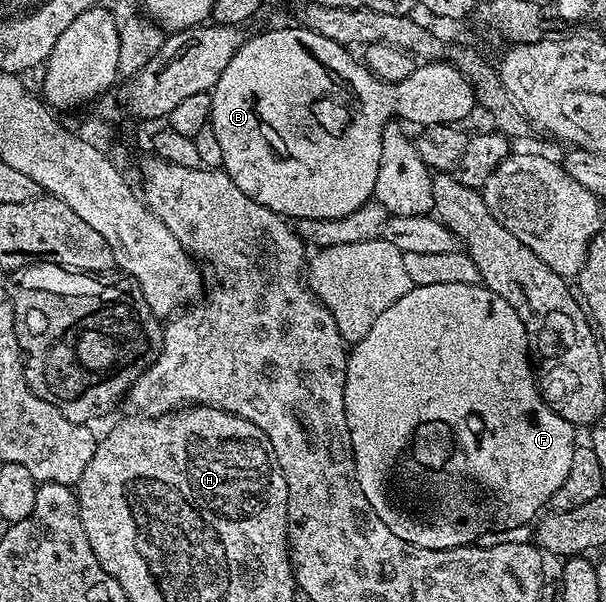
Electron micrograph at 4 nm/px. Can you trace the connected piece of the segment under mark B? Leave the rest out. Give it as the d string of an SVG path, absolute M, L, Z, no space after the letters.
M289 26L290 28L270 28L267 32L258 32L254 37L243 39L236 54L224 66L224 74L220 74L220 82L210 92L210 125L216 130L216 139L220 142L222 168L260 206L268 206L276 214L289 218L291 221L323 220L324 218L342 218L356 210L356 206L364 206L366 200L371 199L376 186L376 170L380 170L380 142L382 132L391 123L393 116L399 116L407 125L418 124L452 124L457 125L470 111L475 111L476 101L474 91L468 81L460 74L460 70L452 62L422 62L415 67L408 78L398 84L385 84L367 71L365 65L349 56L343 45L332 42L332 38L324 38L307 28Z

